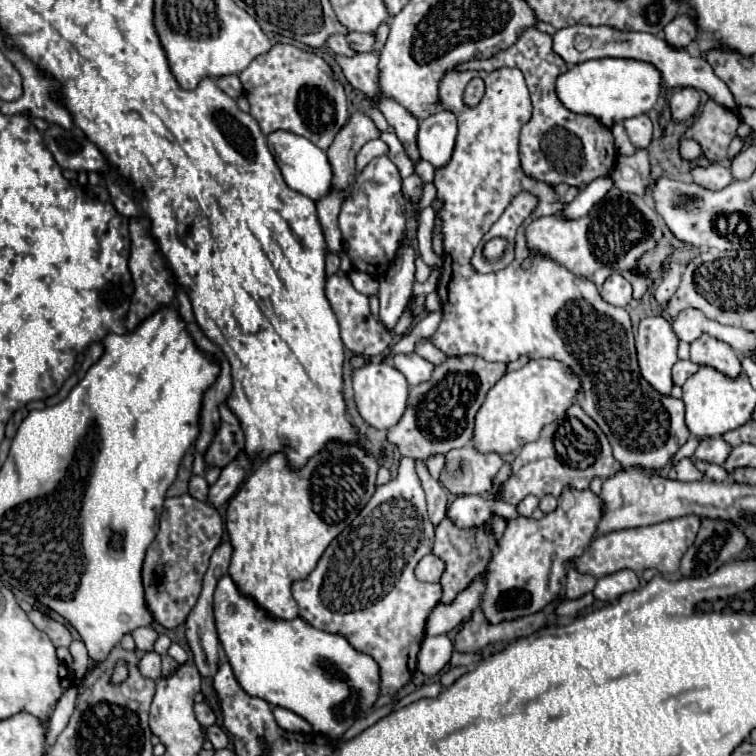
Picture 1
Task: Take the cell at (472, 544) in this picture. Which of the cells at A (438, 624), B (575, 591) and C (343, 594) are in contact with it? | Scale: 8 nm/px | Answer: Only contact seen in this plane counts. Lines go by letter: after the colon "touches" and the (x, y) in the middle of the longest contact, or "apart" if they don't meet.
A: touches (460, 592)
B: apart
C: touches (433, 539)

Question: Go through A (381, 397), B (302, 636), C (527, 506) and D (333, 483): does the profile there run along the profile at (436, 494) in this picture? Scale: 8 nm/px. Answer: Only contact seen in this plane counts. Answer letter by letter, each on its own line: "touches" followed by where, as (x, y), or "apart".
A: apart
B: apart
C: apart
D: apart

